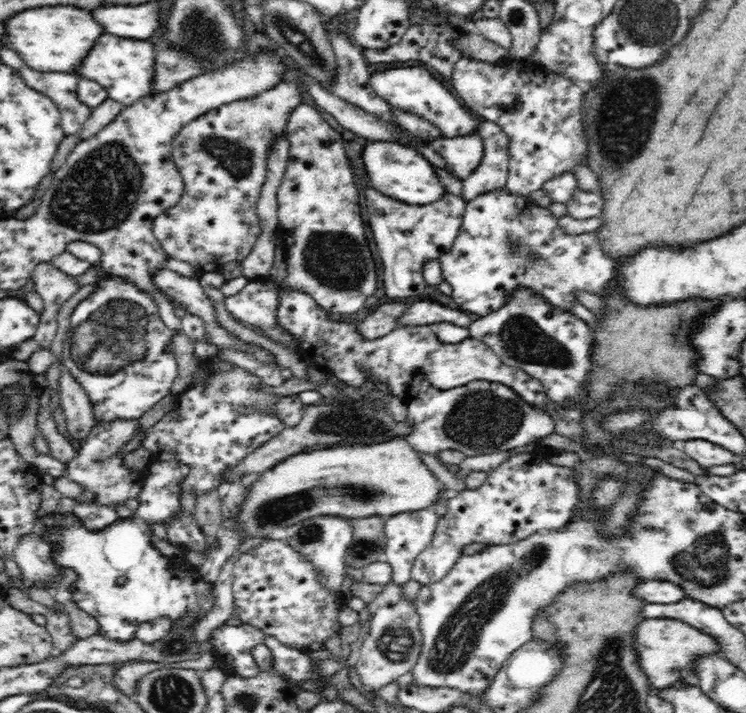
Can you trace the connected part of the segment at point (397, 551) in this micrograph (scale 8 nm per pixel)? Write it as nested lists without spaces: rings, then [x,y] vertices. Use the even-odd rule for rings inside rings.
[[[431,508],[416,512],[400,512],[385,519],[386,560],[391,564],[393,570],[391,580],[396,584],[402,585],[410,580],[414,561],[432,543],[438,523],[439,516]]]

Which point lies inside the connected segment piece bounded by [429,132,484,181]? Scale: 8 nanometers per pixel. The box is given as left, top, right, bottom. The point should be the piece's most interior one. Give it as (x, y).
(463, 153)

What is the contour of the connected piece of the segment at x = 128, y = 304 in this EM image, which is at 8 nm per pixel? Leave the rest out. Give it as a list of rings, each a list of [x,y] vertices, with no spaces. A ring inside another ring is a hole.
[[[101,274],[94,291],[79,302],[69,319],[68,336],[63,340],[62,362],[87,392],[96,421],[138,420],[164,396],[171,394],[171,386],[178,375],[176,355],[171,350],[174,332],[161,319],[158,305],[148,291],[122,276]]]

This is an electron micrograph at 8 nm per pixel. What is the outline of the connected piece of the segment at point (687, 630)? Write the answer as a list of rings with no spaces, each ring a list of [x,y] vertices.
[[[664,617],[640,622],[634,640],[638,664],[644,670],[646,678],[650,680],[654,691],[670,688],[672,684],[680,682],[684,674],[695,681],[693,664],[706,653],[721,652],[719,644],[711,636],[681,620],[664,620]]]

